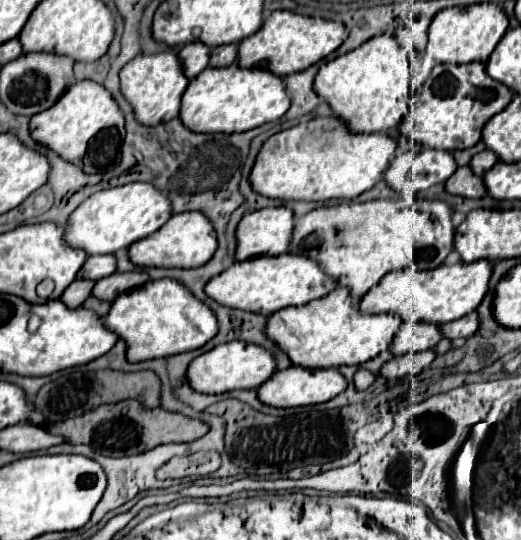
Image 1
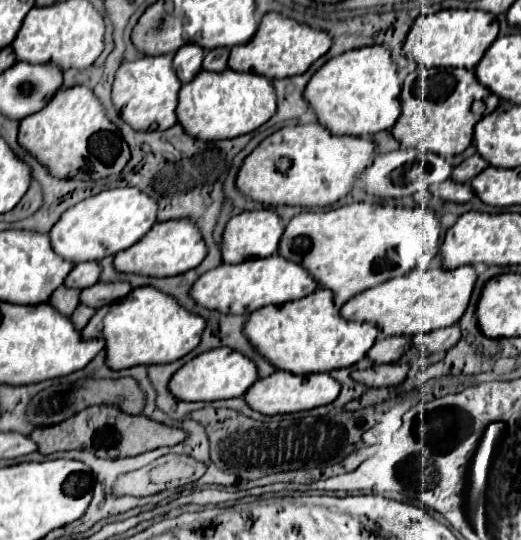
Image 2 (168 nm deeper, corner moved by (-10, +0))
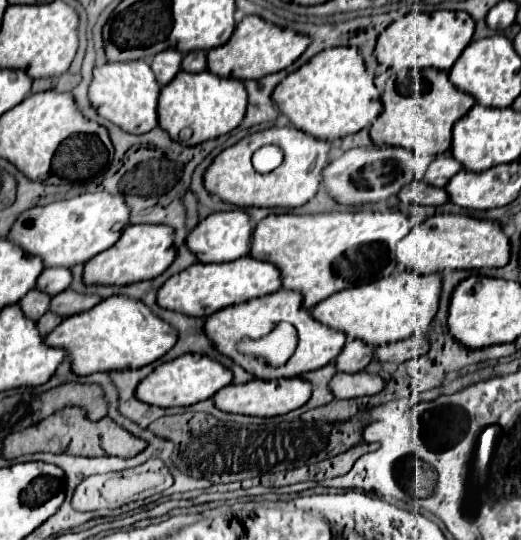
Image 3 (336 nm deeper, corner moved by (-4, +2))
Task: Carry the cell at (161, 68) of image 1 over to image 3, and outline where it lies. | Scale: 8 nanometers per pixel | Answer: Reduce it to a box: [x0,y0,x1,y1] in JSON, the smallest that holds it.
[88,61,160,133]

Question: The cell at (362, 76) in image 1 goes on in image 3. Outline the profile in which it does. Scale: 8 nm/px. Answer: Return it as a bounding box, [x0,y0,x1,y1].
[272,47,382,141]

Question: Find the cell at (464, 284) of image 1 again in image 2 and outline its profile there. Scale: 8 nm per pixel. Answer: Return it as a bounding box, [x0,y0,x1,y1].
[340,265,476,335]

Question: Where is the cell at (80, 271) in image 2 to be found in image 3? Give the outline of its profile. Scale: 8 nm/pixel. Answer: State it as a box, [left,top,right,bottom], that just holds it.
[38,267,72,295]

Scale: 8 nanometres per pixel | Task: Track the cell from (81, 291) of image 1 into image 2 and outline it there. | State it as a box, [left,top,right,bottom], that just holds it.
[48,287,80,315]

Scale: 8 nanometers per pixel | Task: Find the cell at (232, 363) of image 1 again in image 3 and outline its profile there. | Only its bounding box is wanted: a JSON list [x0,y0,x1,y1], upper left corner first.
[136,353,234,407]

